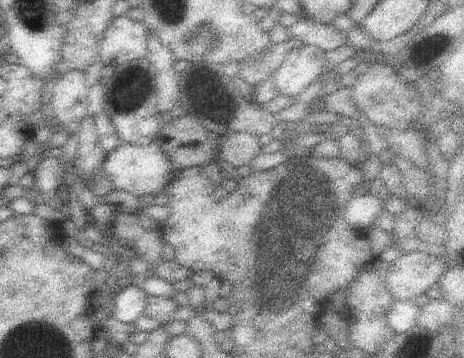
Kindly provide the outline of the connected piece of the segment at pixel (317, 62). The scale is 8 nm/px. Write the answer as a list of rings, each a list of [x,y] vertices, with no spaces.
[[[296,45],[272,78],[276,93],[282,96],[303,96],[327,65],[326,51],[316,45]]]

